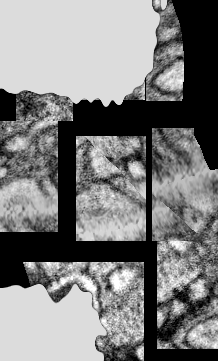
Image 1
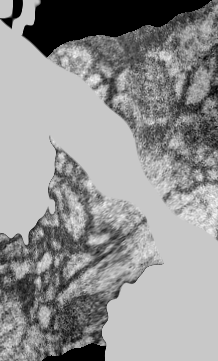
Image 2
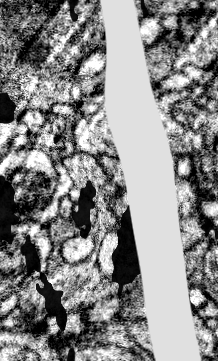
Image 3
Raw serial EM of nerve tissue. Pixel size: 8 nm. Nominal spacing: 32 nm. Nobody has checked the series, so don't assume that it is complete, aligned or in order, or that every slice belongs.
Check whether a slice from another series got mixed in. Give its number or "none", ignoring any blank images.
2

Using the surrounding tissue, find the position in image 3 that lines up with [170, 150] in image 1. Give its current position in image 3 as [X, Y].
[212, 170]

